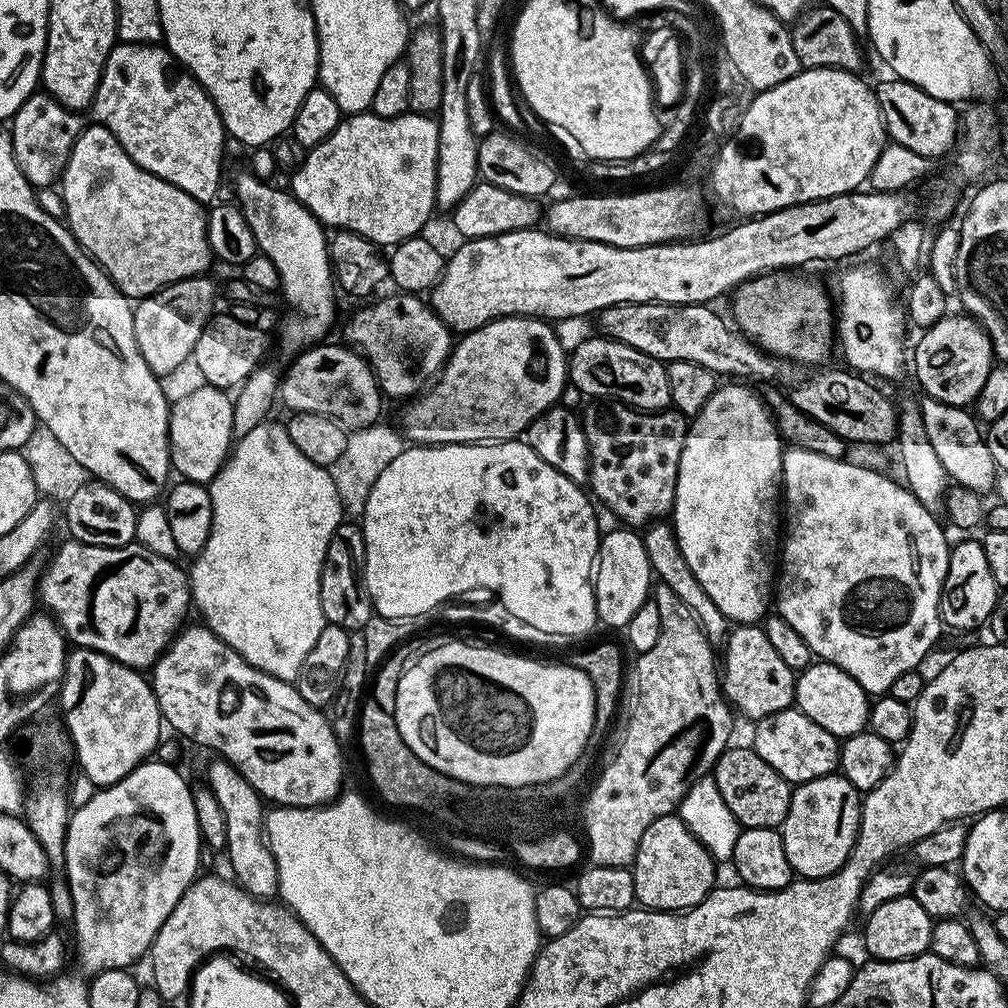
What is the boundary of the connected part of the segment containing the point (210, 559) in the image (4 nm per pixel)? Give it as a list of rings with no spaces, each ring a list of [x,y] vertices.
[[[263,422],[246,434],[241,440],[235,441],[234,447],[229,451],[228,459],[220,467],[220,473],[207,485],[208,493],[212,499],[212,525],[210,526],[210,538],[206,538],[206,546],[191,561],[190,583],[192,585],[192,603],[195,611],[204,615],[203,623],[226,646],[230,646],[250,666],[262,670],[279,680],[295,681],[297,674],[302,670],[302,662],[306,662],[306,654],[314,647],[318,634],[322,634],[325,626],[322,614],[322,602],[320,601],[320,575],[322,574],[322,562],[326,554],[326,546],[330,546],[330,538],[334,530],[342,523],[343,508],[339,502],[338,491],[335,490],[334,481],[329,469],[310,462],[298,451],[290,438],[287,427],[283,423],[270,424]]]

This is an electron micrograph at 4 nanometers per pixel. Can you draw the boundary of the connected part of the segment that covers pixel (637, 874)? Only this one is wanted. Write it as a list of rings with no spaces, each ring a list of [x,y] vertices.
[[[676,814],[658,818],[646,826],[646,834],[642,834],[642,842],[638,842],[636,860],[630,867],[636,904],[654,912],[679,914],[693,908],[707,898],[717,883],[717,861]]]

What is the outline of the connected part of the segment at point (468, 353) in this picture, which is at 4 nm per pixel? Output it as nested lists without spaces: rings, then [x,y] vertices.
[[[503,316],[473,332],[465,332],[455,341],[452,353],[444,363],[442,375],[419,396],[403,405],[399,427],[413,445],[478,444],[515,440],[527,433],[528,427],[547,408],[561,403],[564,387],[569,387],[568,357],[564,344],[556,337],[551,323],[534,316]]]

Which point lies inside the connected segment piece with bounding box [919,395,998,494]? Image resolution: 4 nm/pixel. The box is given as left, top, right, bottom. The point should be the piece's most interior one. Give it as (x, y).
(962, 447)

